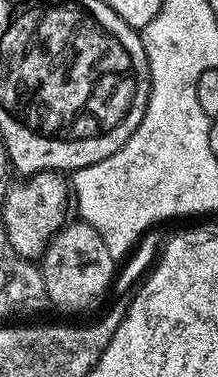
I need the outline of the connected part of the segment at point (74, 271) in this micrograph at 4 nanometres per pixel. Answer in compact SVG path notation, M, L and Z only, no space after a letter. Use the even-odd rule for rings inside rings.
M83 221L75 222L65 222L48 240L48 247L39 260L40 272L47 302L64 311L88 311L107 293L118 263L110 249L106 249L106 241L102 241L98 229Z

